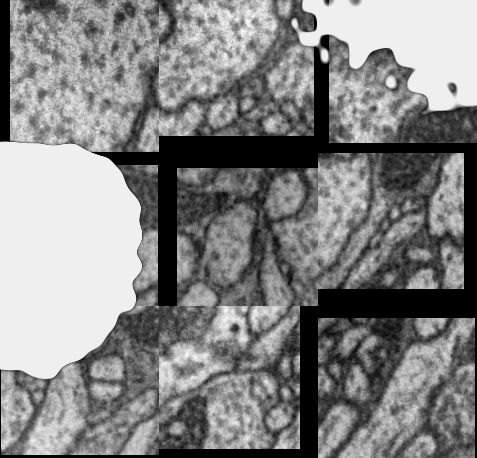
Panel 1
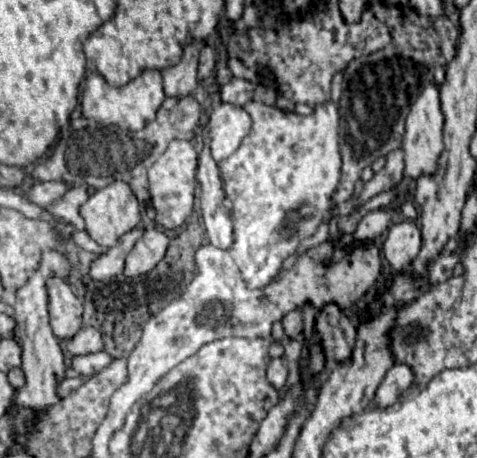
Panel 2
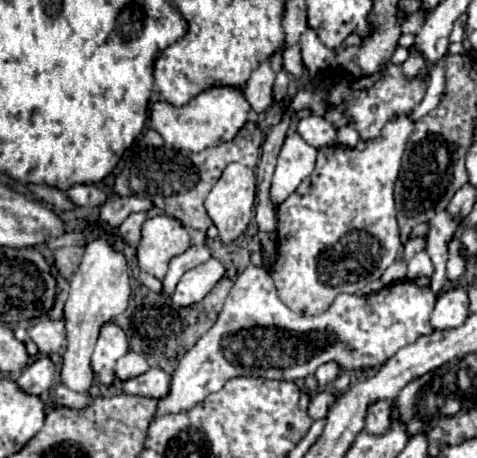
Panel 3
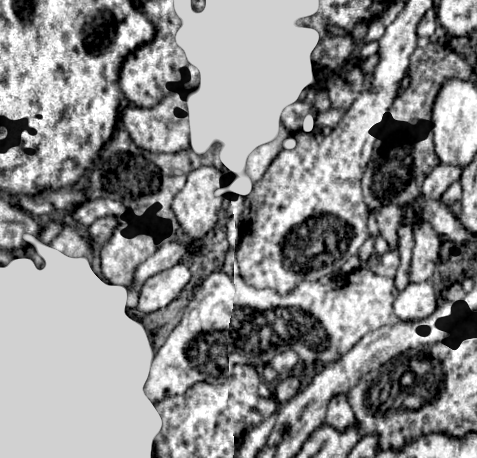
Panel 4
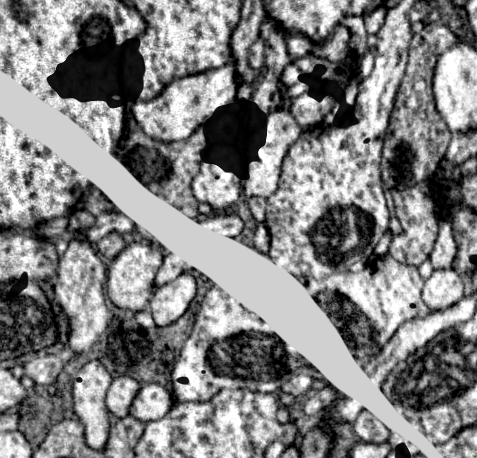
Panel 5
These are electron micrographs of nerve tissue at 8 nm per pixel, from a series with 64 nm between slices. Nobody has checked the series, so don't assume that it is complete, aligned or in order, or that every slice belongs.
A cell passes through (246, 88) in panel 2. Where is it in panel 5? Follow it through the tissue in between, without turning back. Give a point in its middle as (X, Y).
(310, 109)

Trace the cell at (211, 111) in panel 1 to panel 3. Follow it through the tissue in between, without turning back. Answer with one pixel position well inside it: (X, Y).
(258, 91)

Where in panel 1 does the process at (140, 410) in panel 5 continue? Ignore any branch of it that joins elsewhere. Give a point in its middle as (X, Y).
(105, 392)

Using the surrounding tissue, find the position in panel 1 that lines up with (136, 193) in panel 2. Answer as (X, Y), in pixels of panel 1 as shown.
(193, 247)

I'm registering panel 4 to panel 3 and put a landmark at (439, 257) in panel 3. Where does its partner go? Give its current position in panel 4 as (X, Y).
(404, 244)

